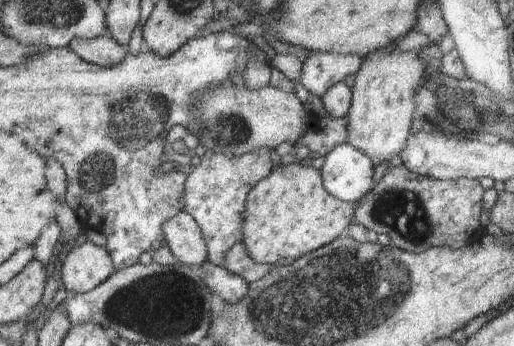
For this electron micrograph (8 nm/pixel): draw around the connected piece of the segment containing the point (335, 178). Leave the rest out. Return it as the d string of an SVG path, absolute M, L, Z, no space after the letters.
M349 143L333 148L325 156L324 165L319 168L325 190L342 201L356 203L373 188L374 164L371 159Z

